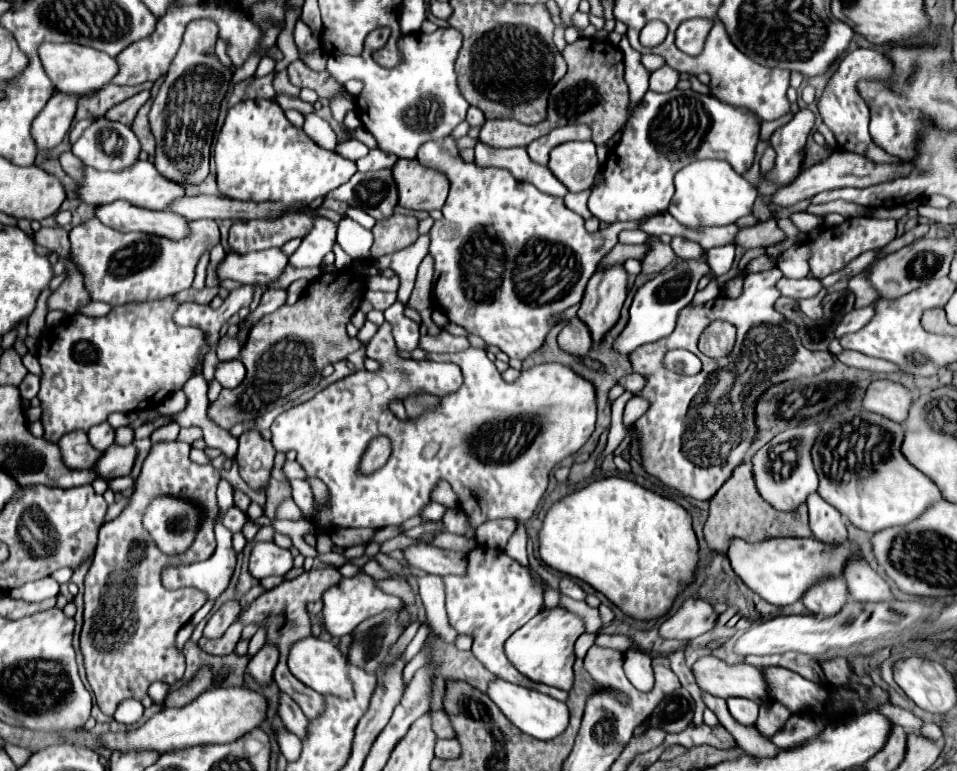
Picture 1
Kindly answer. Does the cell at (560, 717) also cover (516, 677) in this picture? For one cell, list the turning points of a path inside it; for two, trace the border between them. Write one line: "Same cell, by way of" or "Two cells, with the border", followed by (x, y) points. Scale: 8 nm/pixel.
Two cells, with the border (496, 678), (512, 682), (512, 684), (519, 684), (524, 686), (524, 688), (537, 690), (542, 694), (547, 694), (556, 700), (565, 702)

